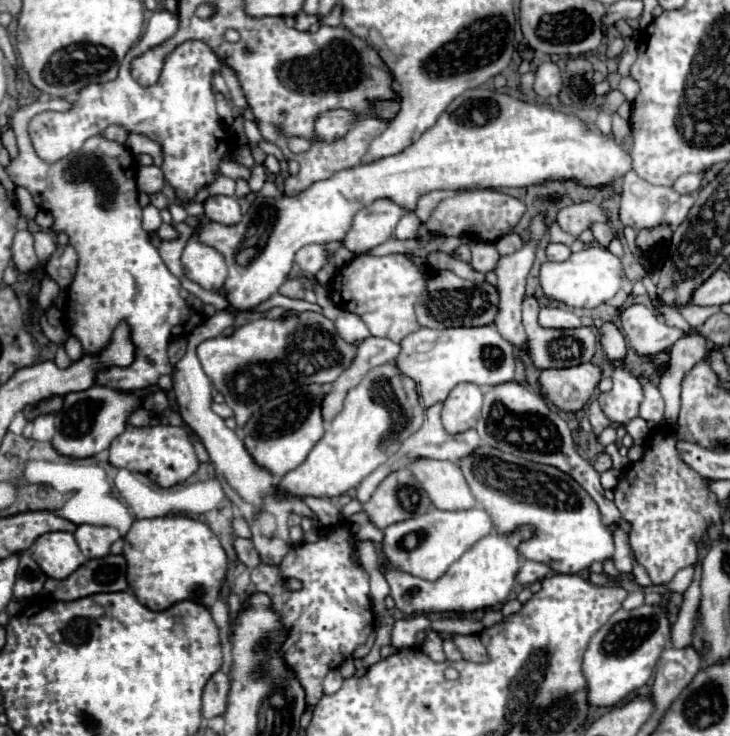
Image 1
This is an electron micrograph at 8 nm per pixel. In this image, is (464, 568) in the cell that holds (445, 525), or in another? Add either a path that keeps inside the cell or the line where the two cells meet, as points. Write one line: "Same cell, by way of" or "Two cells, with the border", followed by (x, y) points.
Two cells, with the border (426, 580), (439, 580), (448, 571), (448, 568), (472, 548), (478, 540), (484, 539), (484, 536), (488, 536), (492, 532)

